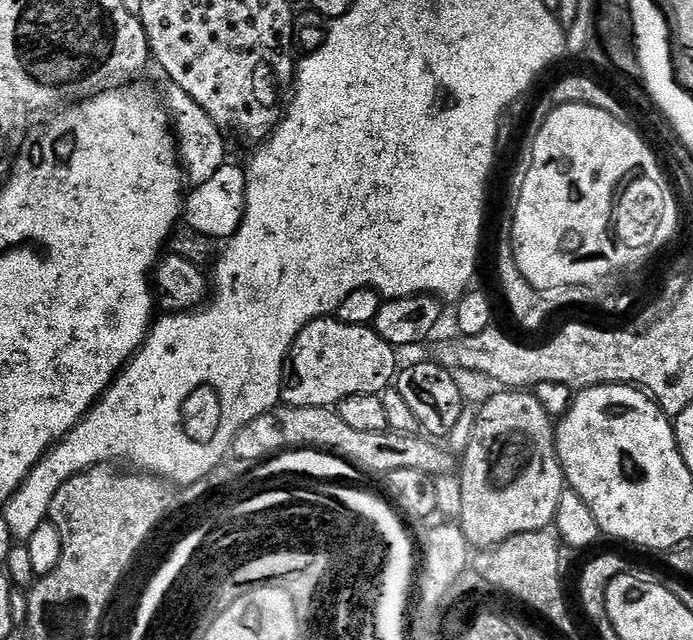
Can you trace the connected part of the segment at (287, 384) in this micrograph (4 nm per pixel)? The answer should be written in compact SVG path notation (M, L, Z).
M325 318L310 322L298 334L288 352L288 363L284 366L284 380L280 384L280 398L290 408L331 408L335 409L342 398L350 394L381 395L395 381L398 371L397 349L387 344L375 327L347 325L337 318Z

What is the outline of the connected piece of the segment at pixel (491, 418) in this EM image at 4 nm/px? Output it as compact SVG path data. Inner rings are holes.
M498 390L481 405L472 422L470 440L459 460L462 510L458 525L473 549L495 548L506 542L506 538L514 538L514 534L543 532L555 521L558 498L566 491L566 481L556 457L553 417L548 416L531 391Z

